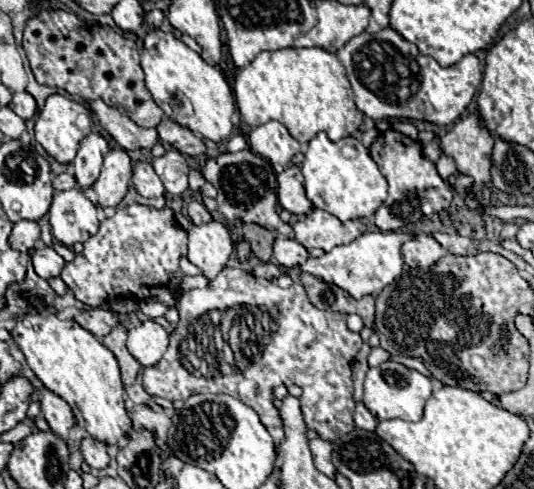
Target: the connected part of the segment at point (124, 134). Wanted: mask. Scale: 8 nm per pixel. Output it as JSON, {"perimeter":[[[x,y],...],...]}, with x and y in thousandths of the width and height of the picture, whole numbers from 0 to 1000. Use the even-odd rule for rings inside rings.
{"perimeter":[[[176,204],[169,209],[169,217],[184,233],[187,254],[232,307],[285,307],[296,290],[292,262],[262,262],[258,254],[217,229],[217,221],[202,221],[191,204]]]}

